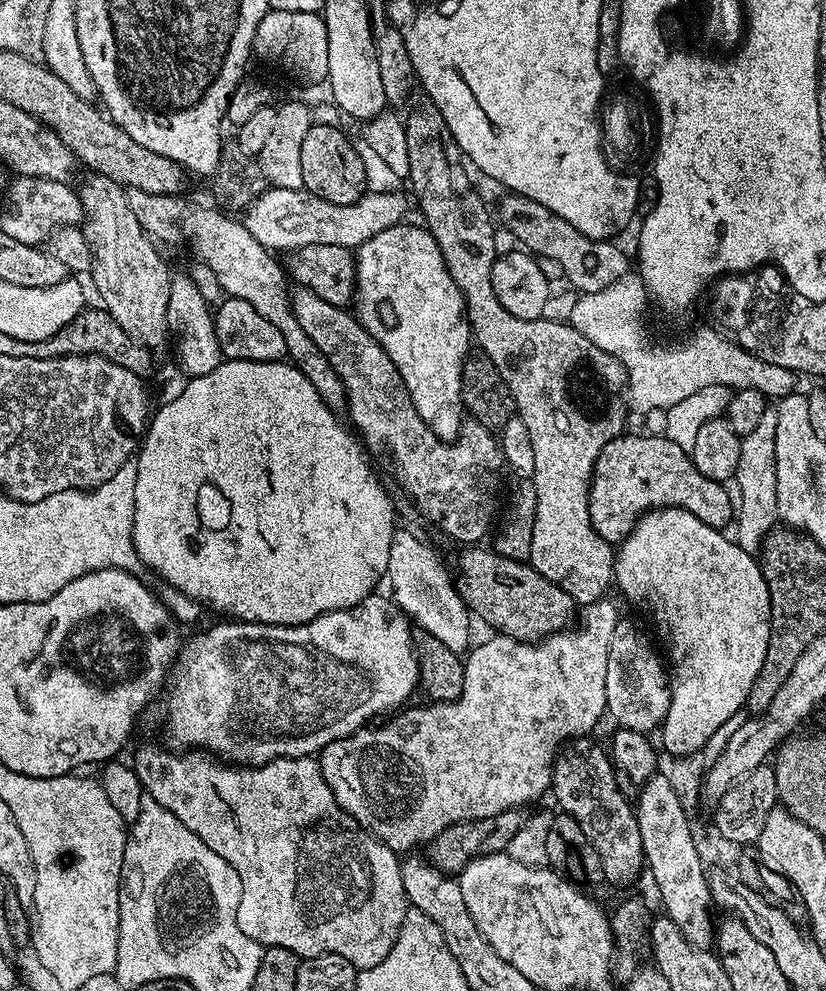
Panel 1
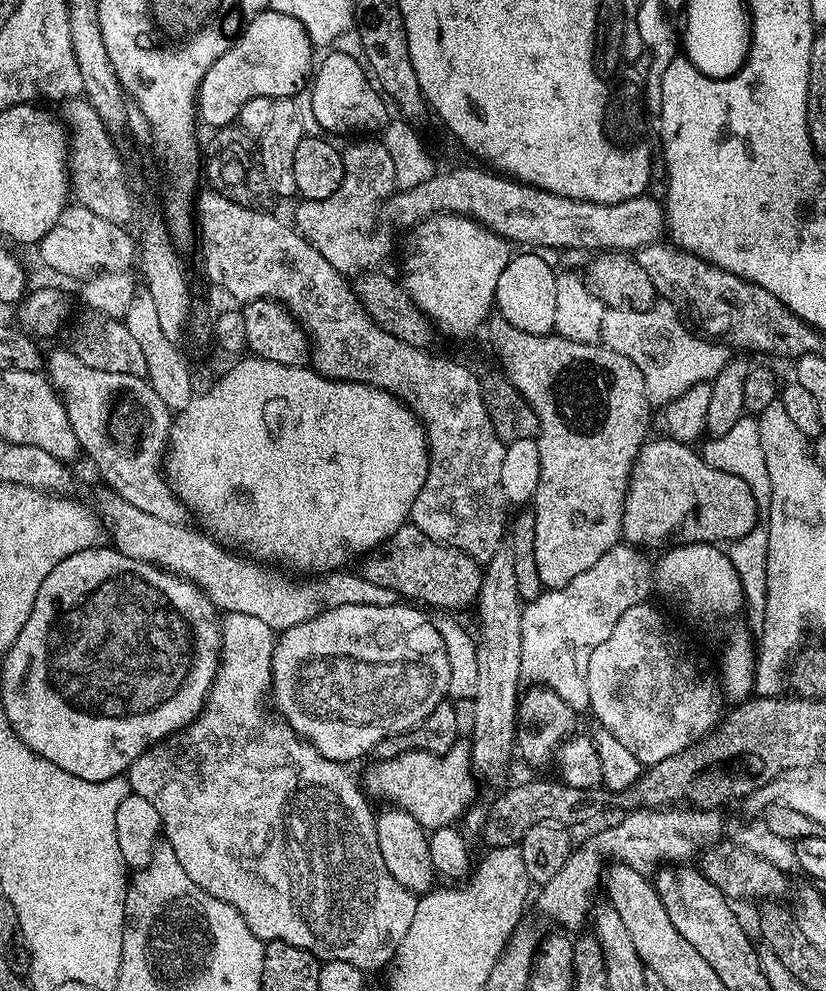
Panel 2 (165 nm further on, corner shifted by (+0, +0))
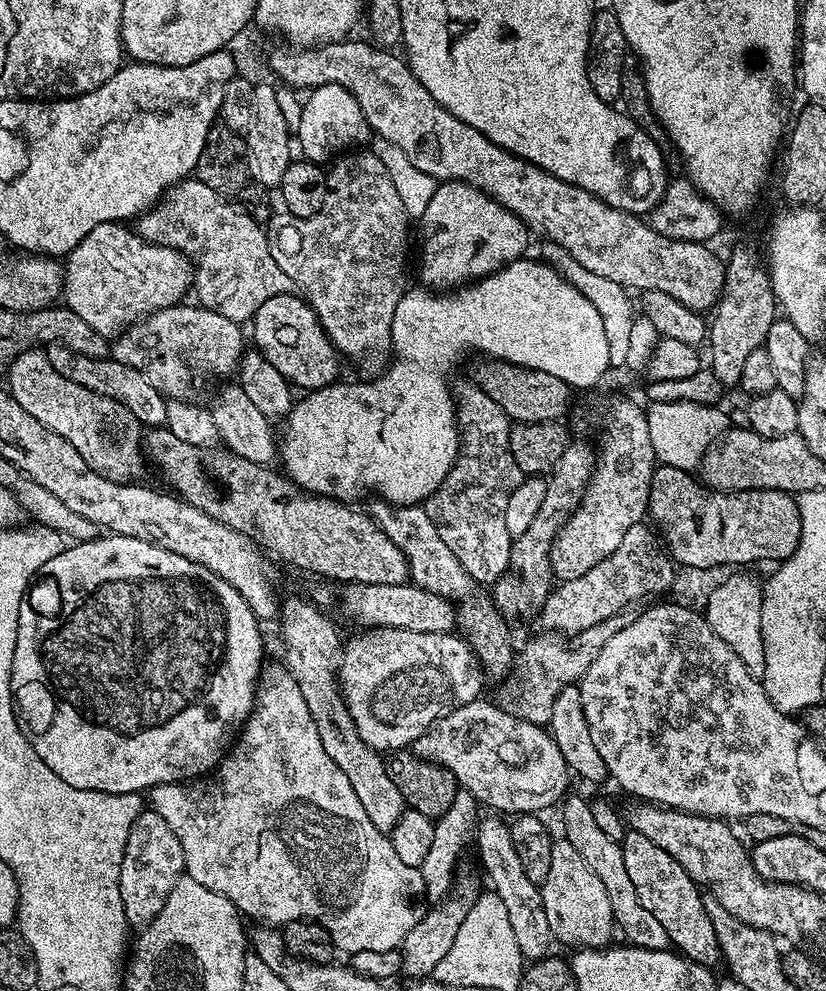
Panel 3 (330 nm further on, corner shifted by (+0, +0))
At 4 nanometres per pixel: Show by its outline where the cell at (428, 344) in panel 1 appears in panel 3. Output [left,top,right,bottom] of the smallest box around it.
[419,180,530,290]

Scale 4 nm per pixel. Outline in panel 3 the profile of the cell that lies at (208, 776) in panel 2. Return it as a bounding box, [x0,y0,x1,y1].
[150,663,425,954]

